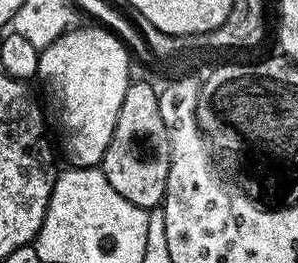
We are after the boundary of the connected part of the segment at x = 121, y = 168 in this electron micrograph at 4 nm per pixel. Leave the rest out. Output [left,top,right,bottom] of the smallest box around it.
[99,82,169,209]

